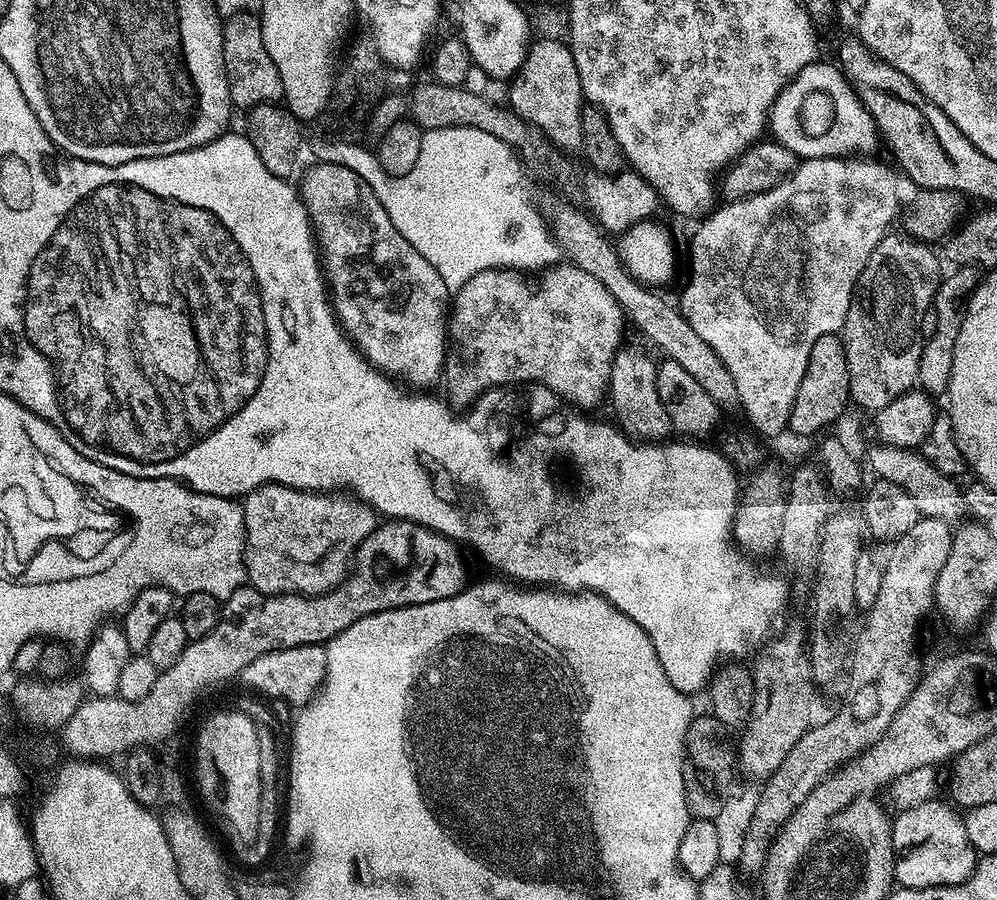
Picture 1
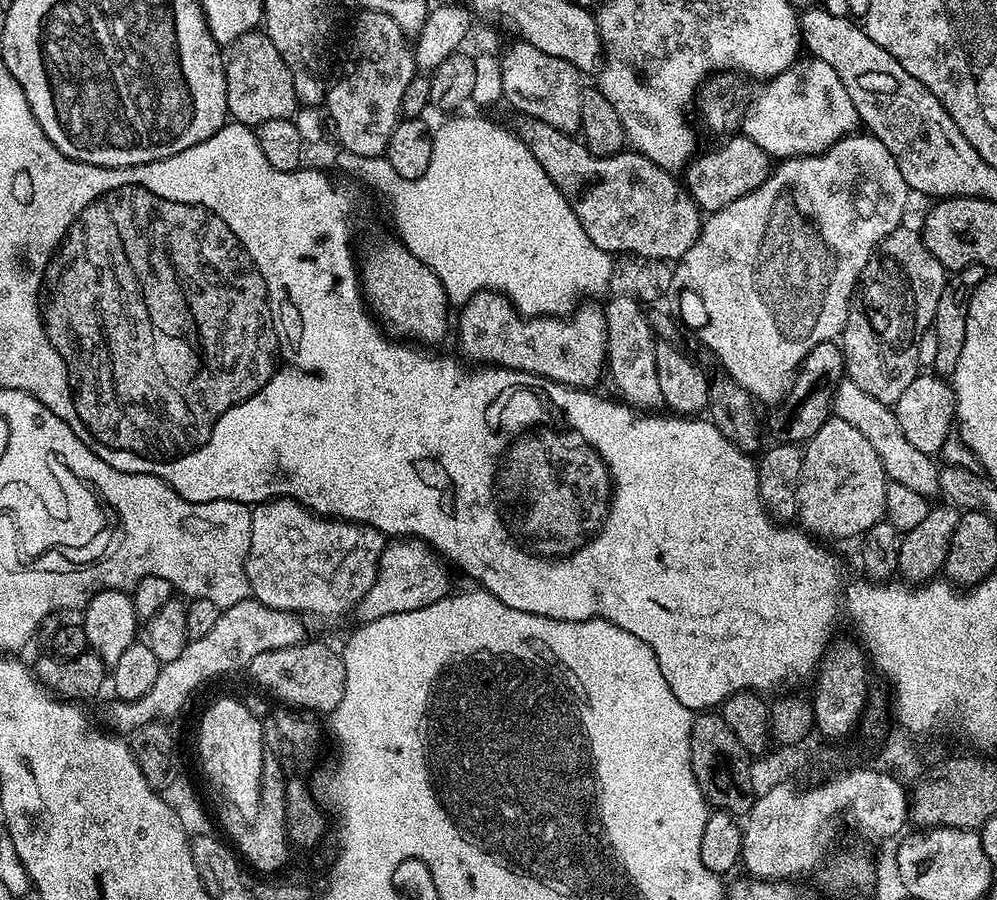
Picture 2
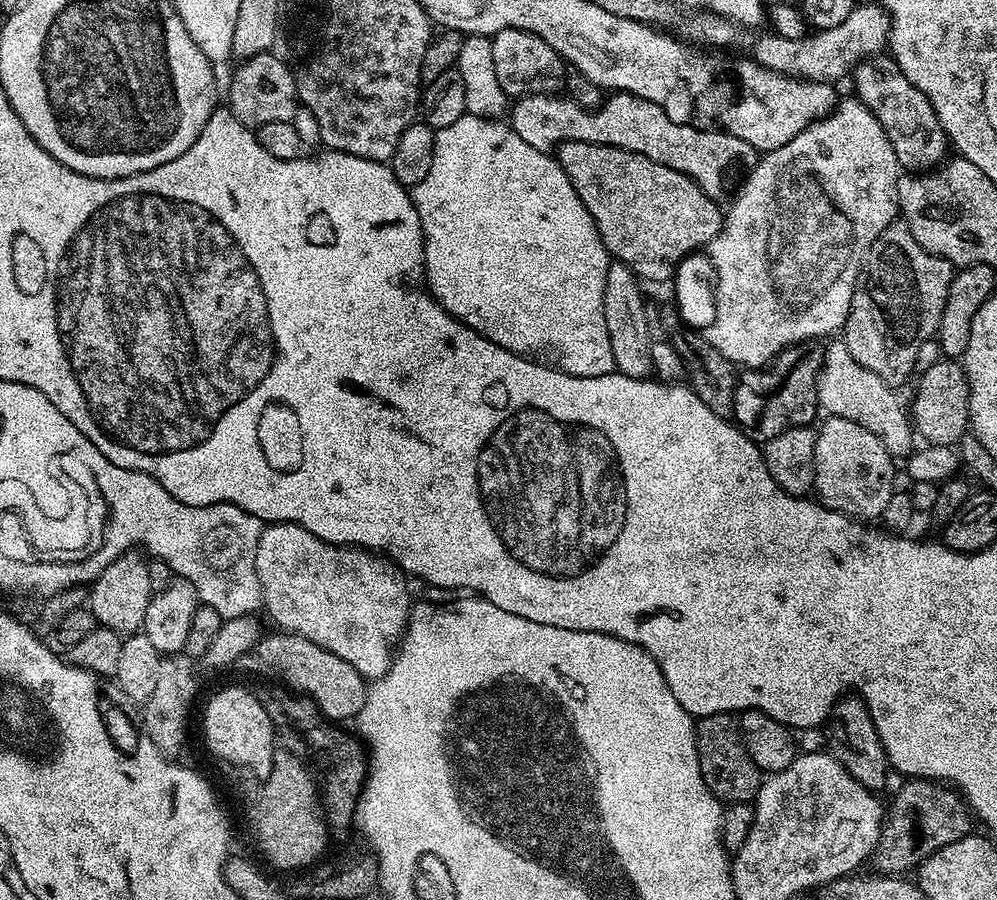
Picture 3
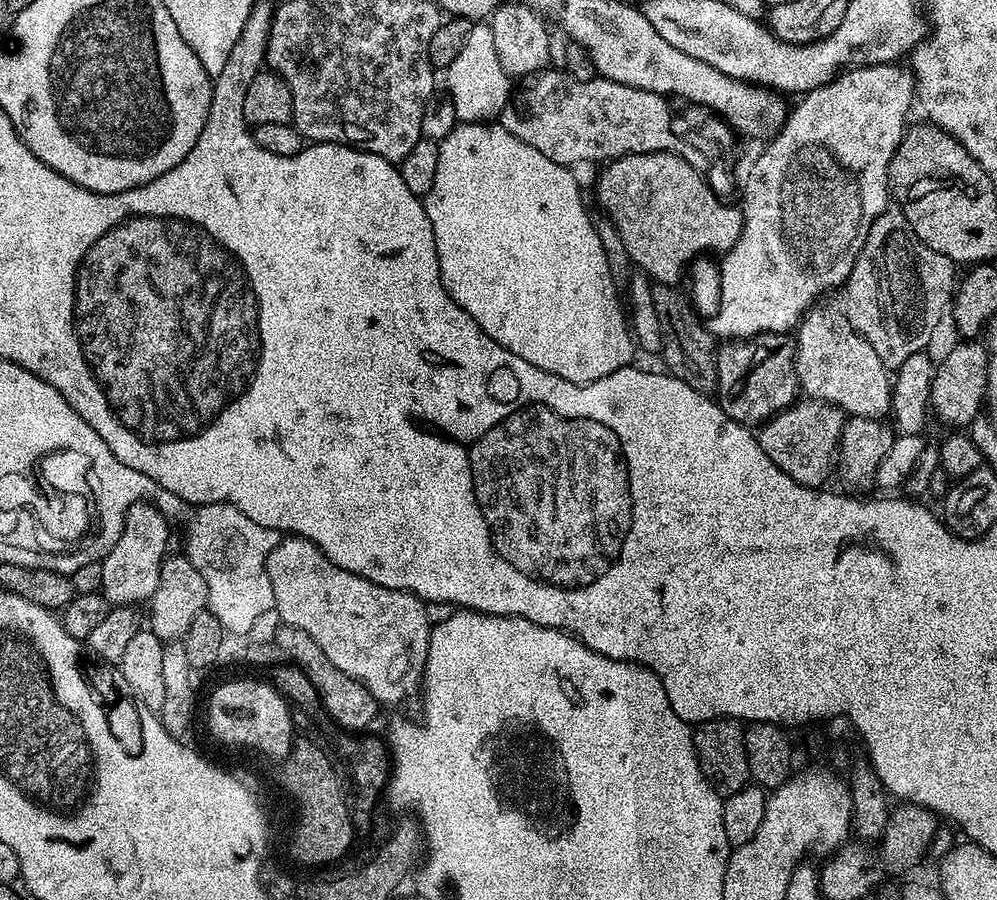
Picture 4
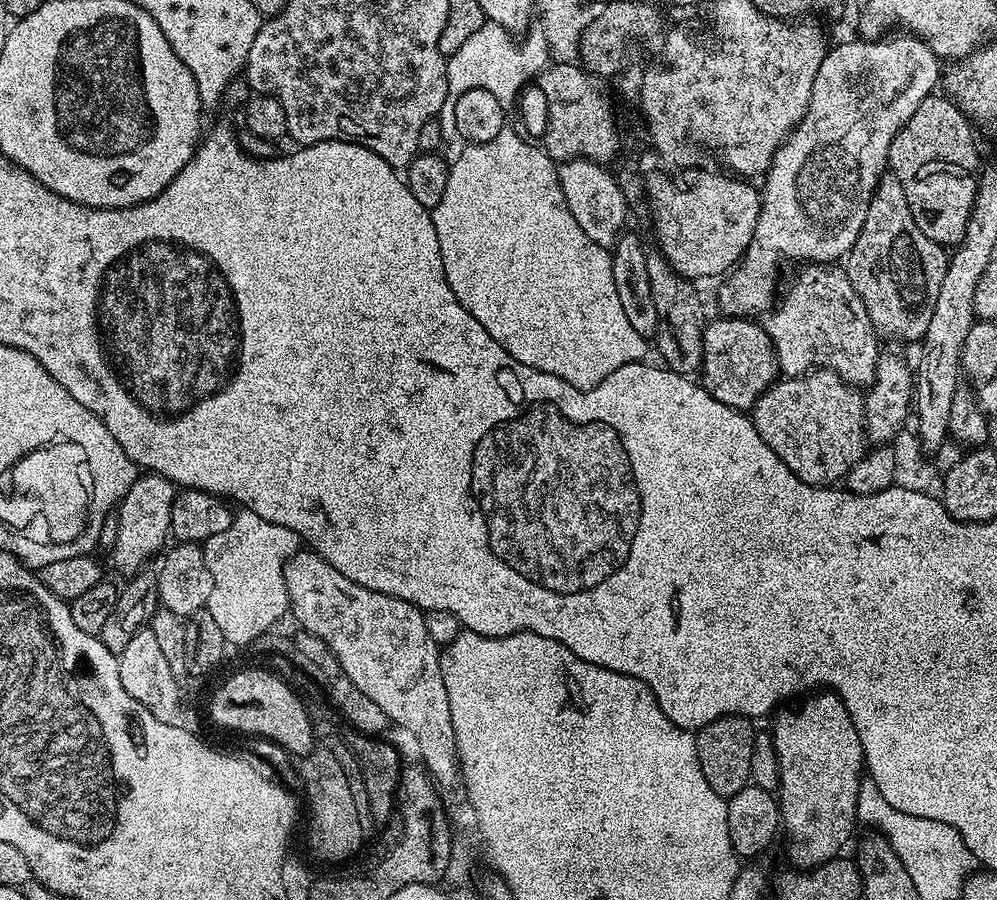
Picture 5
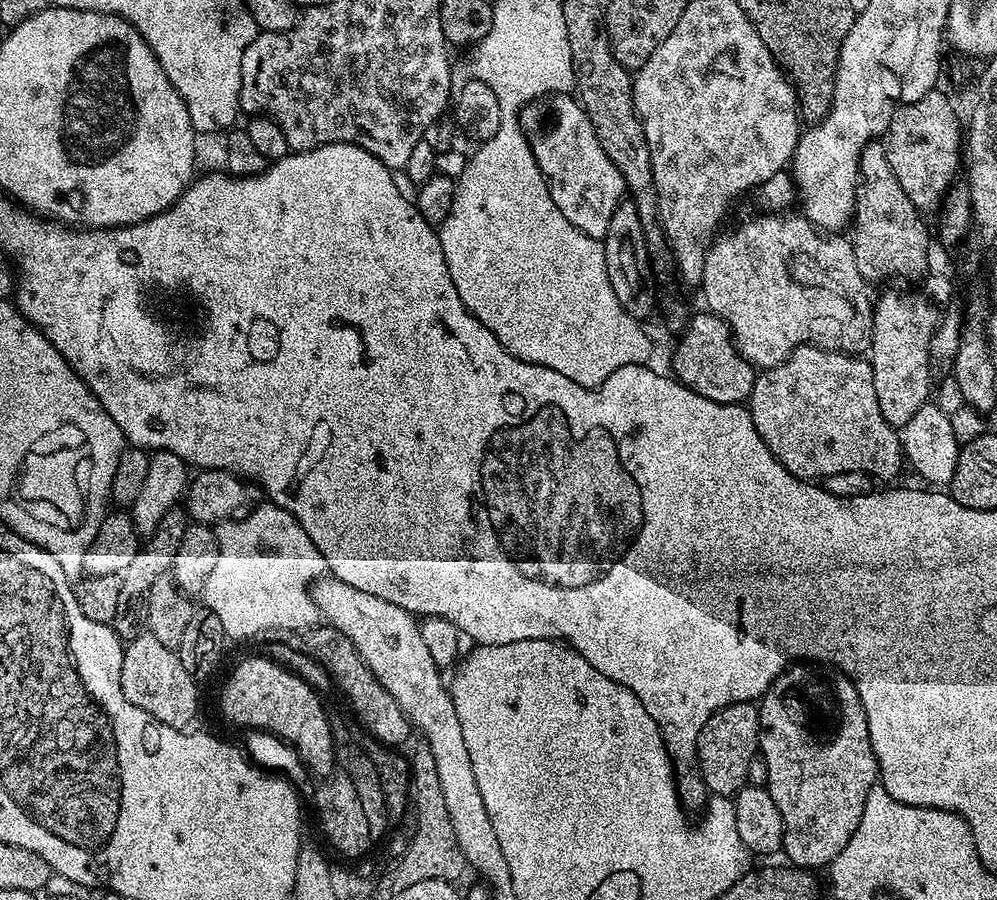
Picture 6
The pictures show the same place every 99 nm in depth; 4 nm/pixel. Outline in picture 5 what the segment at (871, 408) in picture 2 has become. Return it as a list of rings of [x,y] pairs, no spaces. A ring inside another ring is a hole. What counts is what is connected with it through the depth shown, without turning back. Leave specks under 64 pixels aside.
[[[808,262],[801,268],[804,269],[793,278],[792,285],[785,292],[783,289],[778,303],[766,316],[768,336],[772,339],[776,351],[779,371],[785,377],[803,376],[813,366],[823,366],[829,368],[831,372],[837,372],[847,384],[871,386],[876,380],[876,363],[882,355],[882,348],[876,345],[878,343],[876,327],[870,322],[870,314],[862,298],[858,298],[858,290],[850,286],[847,271],[835,263]]]

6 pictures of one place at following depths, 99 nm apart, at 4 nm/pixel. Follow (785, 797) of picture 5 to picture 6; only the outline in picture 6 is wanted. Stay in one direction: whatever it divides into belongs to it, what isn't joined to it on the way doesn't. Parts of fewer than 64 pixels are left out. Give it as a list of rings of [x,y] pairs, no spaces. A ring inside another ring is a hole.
[[[796,662],[784,669],[779,678],[767,688],[758,704],[760,710],[760,746],[759,755],[763,757],[768,773],[766,785],[770,798],[778,805],[778,814],[782,814],[784,827],[783,855],[788,855],[787,863],[798,868],[809,870],[824,870],[831,864],[842,850],[846,850],[846,842],[858,830],[858,822],[862,822],[862,810],[866,806],[866,798],[870,790],[877,787],[880,771],[874,756],[874,746],[870,744],[870,730],[866,726],[866,710],[862,710],[862,702],[858,698],[858,690],[854,682],[846,674],[836,668],[821,666],[815,662]]]

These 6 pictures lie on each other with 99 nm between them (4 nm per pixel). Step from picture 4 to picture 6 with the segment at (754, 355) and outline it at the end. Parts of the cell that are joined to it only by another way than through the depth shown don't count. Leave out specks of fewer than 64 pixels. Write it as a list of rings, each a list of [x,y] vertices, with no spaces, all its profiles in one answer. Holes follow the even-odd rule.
[[[701,310],[696,317],[689,319],[682,329],[680,341],[676,344],[676,353],[672,356],[672,368],[675,379],[681,384],[685,384],[690,390],[694,390],[702,400],[713,400],[719,404],[729,406],[740,406],[747,401],[752,387],[756,381],[758,372],[746,357],[736,351],[736,341],[733,340],[731,332],[728,330],[728,323],[722,318],[718,318],[713,312]]]

